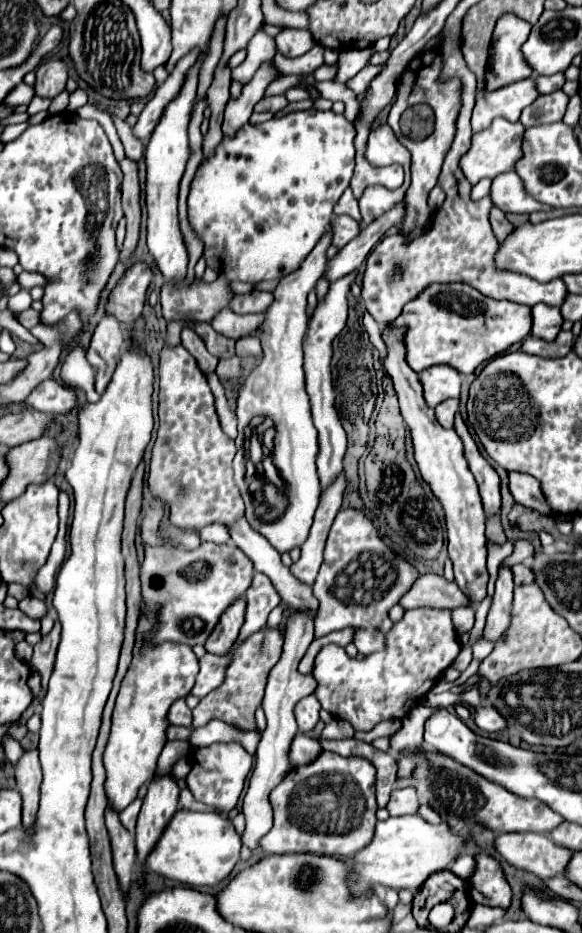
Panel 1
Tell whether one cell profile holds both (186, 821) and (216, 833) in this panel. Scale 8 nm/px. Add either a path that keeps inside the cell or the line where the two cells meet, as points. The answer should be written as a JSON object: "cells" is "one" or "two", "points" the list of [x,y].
{"cells":"one","points":[[201,826]]}

